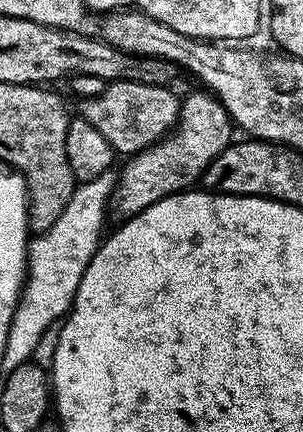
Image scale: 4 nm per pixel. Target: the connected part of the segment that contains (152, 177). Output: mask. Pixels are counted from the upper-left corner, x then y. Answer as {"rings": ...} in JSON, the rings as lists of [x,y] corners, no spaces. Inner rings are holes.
{"rings":[[[198,88],[195,94],[188,95],[181,103],[178,125],[173,132],[147,150],[125,159],[126,167],[116,174],[113,209],[118,209],[122,216],[139,214],[169,194],[191,189],[201,179],[208,164],[212,164],[212,160],[230,146],[235,134],[236,127],[222,103],[213,94]]]}

